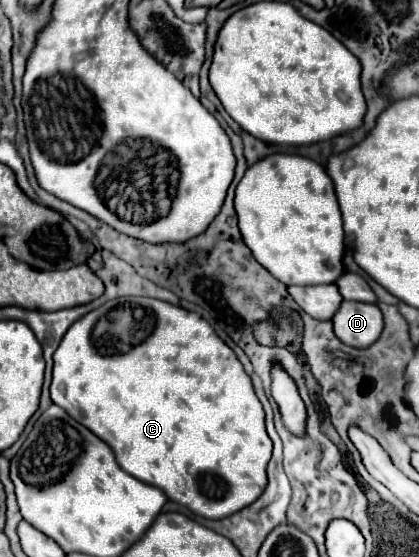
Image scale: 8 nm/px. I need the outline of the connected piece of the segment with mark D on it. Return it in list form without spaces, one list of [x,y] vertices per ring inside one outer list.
[[[343,301],[331,321],[335,335],[353,347],[369,347],[383,327],[383,315],[375,303]]]

